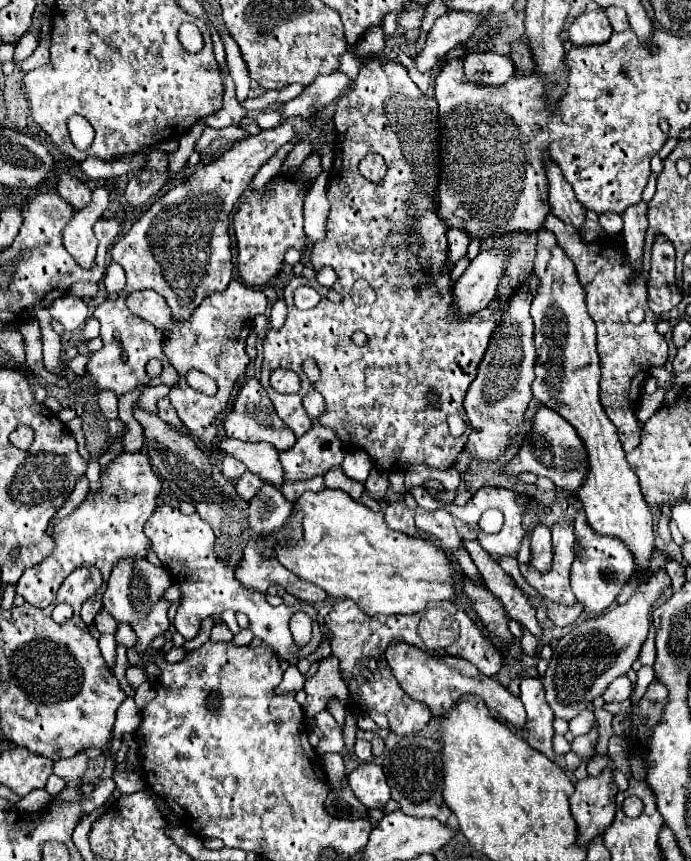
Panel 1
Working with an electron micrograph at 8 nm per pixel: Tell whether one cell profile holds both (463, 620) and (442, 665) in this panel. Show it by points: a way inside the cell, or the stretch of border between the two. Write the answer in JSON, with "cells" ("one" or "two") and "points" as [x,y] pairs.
{"cells":"two","points":[[433,652],[438,656],[448,655],[449,657],[463,658],[476,666],[482,674],[496,677]]}

